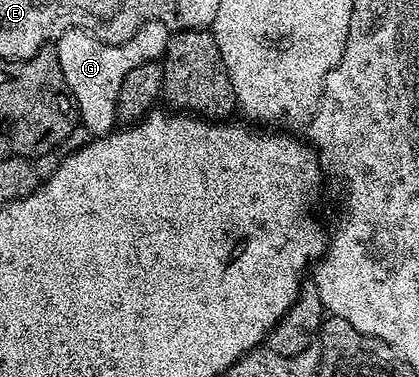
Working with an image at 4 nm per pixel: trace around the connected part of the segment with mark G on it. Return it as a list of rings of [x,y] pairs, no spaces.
[[[147,22],[132,38],[120,46],[108,46],[99,38],[94,38],[87,30],[67,30],[54,43],[57,56],[61,60],[61,72],[65,72],[65,84],[75,97],[79,109],[82,129],[92,136],[102,136],[116,129],[115,105],[121,92],[121,80],[137,68],[137,64],[158,62],[171,39],[172,31],[160,22]]]

